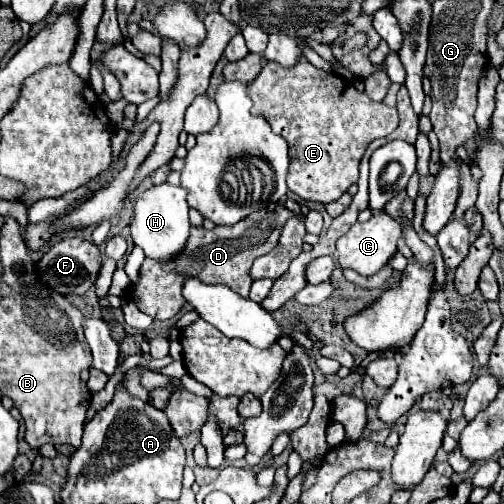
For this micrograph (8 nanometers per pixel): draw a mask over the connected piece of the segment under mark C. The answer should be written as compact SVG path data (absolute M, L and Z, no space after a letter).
M388 213L372 215L366 223L354 223L352 229L338 239L336 257L342 269L354 269L360 275L374 275L380 267L384 267L396 253L396 241L400 239L402 229L400 223L390 219Z

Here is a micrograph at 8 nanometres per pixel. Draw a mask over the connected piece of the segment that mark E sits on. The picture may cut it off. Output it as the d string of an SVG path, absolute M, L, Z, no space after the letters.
M268 61L260 75L248 85L250 99L254 101L254 113L262 113L270 123L272 131L286 139L290 145L290 167L288 167L288 189L296 193L304 201L316 203L332 203L340 199L350 185L358 181L358 165L366 151L366 147L378 139L386 137L398 127L398 111L384 103L372 101L366 93L360 93L352 87L352 83L336 75L316 69L308 61L300 61L296 67L286 69L274 61Z

